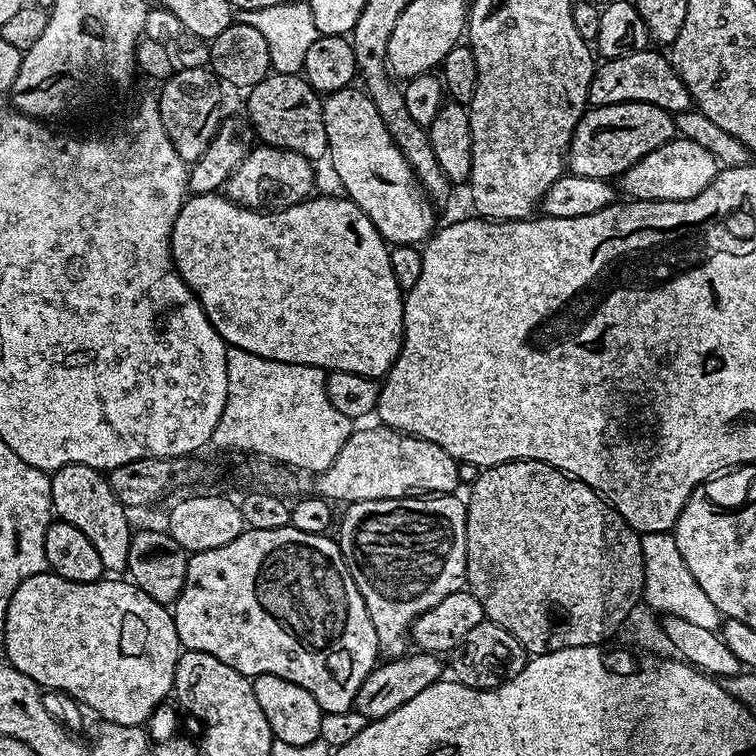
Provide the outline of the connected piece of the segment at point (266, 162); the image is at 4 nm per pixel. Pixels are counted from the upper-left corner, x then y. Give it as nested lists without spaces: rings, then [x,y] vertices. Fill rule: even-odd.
[[[261,143],[253,147],[252,151],[246,154],[244,161],[233,170],[222,192],[242,208],[279,212],[281,208],[300,204],[313,195],[316,172],[312,168],[315,168],[313,161],[294,150]]]

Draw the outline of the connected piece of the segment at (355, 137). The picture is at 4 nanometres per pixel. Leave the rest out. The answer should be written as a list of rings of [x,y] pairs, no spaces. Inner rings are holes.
[[[349,86],[327,93],[322,103],[328,139],[326,160],[332,163],[344,187],[343,195],[355,202],[370,222],[374,222],[378,234],[389,245],[423,245],[437,227],[436,216],[432,213],[433,201],[416,181],[412,167],[406,162],[402,150],[398,150],[386,122],[382,122],[382,114],[378,114],[368,93]]]

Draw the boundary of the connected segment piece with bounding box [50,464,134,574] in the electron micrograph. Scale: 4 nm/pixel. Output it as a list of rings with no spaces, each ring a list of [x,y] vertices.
[[[67,464],[51,473],[50,479],[53,513],[70,526],[78,526],[78,530],[90,538],[94,550],[98,550],[98,558],[102,558],[105,573],[123,573],[128,567],[127,555],[130,554],[134,528],[128,525],[129,513],[114,494],[107,475],[98,468]]]

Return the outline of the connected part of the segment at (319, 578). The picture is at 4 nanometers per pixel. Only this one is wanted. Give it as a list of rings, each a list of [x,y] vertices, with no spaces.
[[[294,527],[279,528],[278,530],[254,530],[248,528],[232,542],[219,546],[214,550],[202,550],[193,552],[188,557],[186,566],[186,578],[181,593],[178,594],[175,603],[171,605],[172,621],[176,627],[176,633],[180,639],[181,649],[190,652],[204,652],[213,654],[220,662],[225,662],[233,672],[255,678],[264,673],[274,674],[275,677],[285,678],[309,690],[310,694],[318,702],[321,712],[329,717],[340,716],[343,712],[352,712],[356,692],[362,686],[362,682],[376,667],[378,663],[378,634],[374,634],[374,622],[370,622],[370,614],[366,610],[366,602],[350,576],[350,570],[344,561],[344,555],[340,552],[340,545],[331,535],[302,534],[302,530]]]

